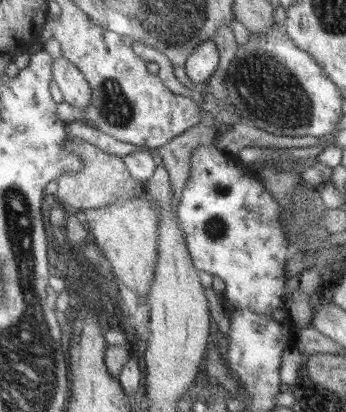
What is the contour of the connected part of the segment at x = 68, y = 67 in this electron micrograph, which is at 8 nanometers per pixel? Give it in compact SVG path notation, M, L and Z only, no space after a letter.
M63 54L54 60L54 83L58 85L64 101L80 111L85 111L93 99L93 90L86 81L85 74Z

